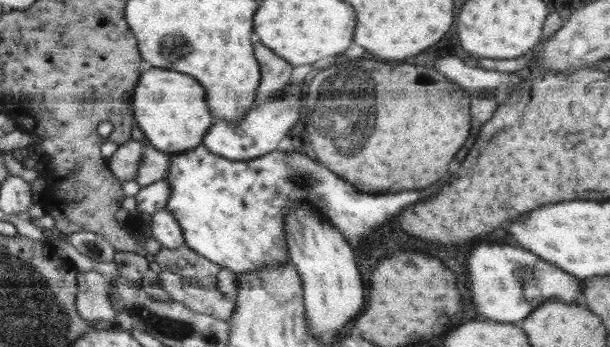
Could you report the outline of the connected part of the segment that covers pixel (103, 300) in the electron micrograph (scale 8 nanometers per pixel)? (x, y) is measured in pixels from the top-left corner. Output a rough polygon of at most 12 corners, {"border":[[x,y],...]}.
{"border":[[79,273],[78,312],[85,320],[117,321],[109,279]]}

